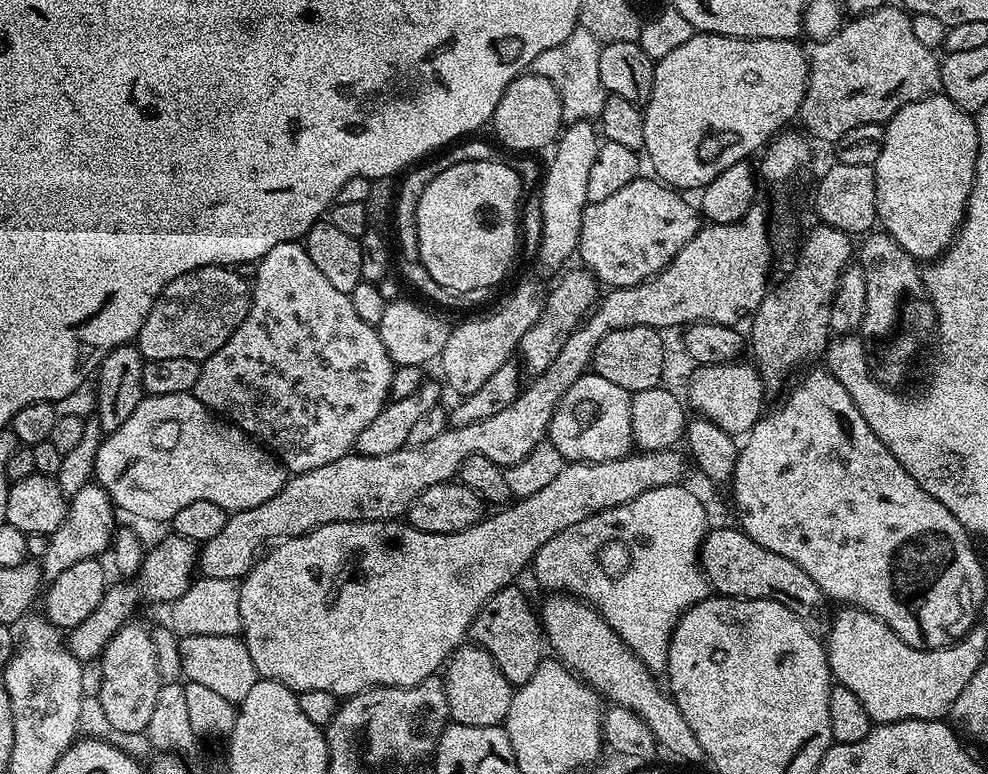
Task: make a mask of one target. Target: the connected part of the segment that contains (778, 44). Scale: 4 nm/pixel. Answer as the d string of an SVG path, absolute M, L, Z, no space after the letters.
M696 32L688 42L675 47L666 57L655 61L654 82L650 90L650 98L642 108L644 113L643 151L648 152L648 160L652 163L653 170L656 171L653 172L655 179L677 190L685 190L684 188L699 190L710 182L714 182L714 178L718 178L718 174L722 174L722 170L727 170L738 162L748 160L752 158L752 155L755 157L773 137L783 133L791 125L788 123L799 117L802 98L808 89L808 57L805 49L803 47L800 49L798 45L796 40L771 40L770 38L743 40L737 36L719 36L713 32Z

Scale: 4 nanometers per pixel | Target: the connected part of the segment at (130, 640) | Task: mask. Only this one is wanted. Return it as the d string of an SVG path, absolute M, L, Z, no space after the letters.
M136 623L123 624L118 634L110 638L103 656L98 660L98 665L100 664L98 697L103 713L114 729L128 732L142 732L147 729L161 688L152 633L148 628L144 629L142 625Z

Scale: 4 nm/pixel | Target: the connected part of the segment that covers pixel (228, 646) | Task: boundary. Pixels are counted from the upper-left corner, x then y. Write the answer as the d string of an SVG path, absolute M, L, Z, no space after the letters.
M237 635L184 636L178 641L178 650L182 675L189 683L209 687L232 703L241 703L260 679L250 652Z

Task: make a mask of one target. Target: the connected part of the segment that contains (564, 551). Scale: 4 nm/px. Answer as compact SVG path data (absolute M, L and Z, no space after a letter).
M683 483L658 486L622 506L602 510L577 522L554 534L530 565L531 571L536 571L537 582L546 590L559 590L593 606L653 674L667 669L672 631L686 609L710 595L709 577L700 568L700 543L710 528L708 512L703 502L684 487Z

